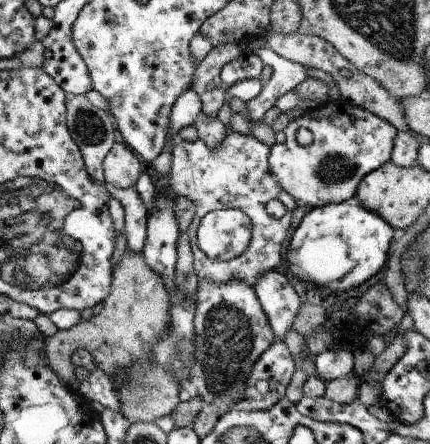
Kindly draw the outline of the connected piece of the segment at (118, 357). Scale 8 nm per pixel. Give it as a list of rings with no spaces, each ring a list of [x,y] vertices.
[[[127,248],[121,261],[114,266],[113,288],[110,289],[109,297],[103,303],[104,308],[100,314],[92,315],[87,322],[80,321],[72,328],[58,329],[58,332],[53,336],[43,340],[48,366],[60,378],[60,382],[64,386],[79,392],[80,383],[74,374],[75,366],[71,362],[71,355],[78,349],[86,349],[94,356],[95,367],[104,370],[106,374],[114,375],[114,370],[126,370],[126,374],[130,374],[128,385],[120,383],[118,378],[117,385],[121,390],[121,403],[123,404],[121,413],[131,424],[134,422],[154,423],[158,418],[170,417],[180,402],[180,382],[174,378],[174,374],[168,368],[160,366],[152,358],[154,344],[160,340],[161,334],[166,333],[170,327],[170,295],[168,288],[166,288],[165,279],[149,266],[142,254],[130,252],[130,248]]]

